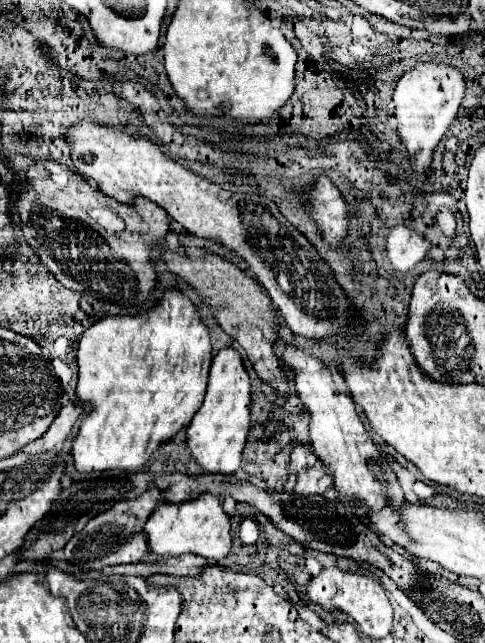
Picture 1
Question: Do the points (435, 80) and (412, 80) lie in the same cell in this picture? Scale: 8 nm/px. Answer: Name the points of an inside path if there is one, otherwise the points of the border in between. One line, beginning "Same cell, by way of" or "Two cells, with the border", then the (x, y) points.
Same cell, by way of (424, 81)

